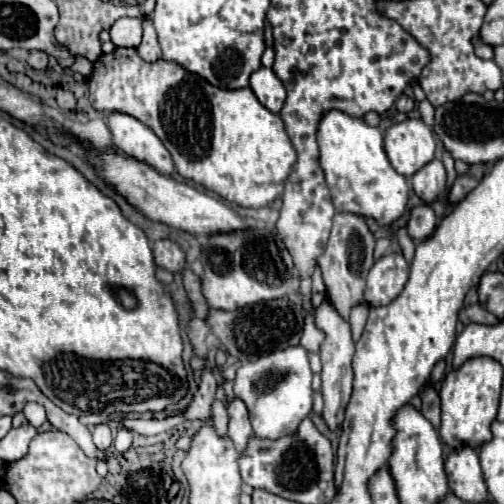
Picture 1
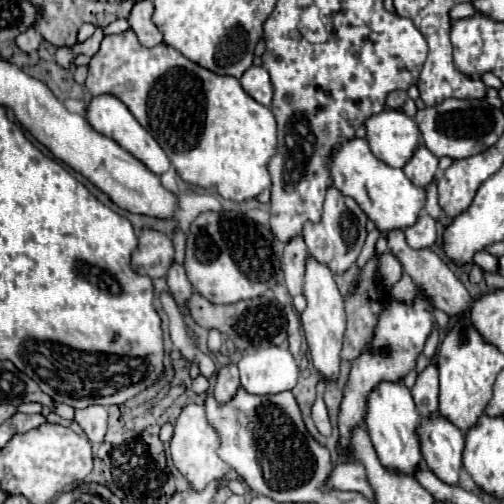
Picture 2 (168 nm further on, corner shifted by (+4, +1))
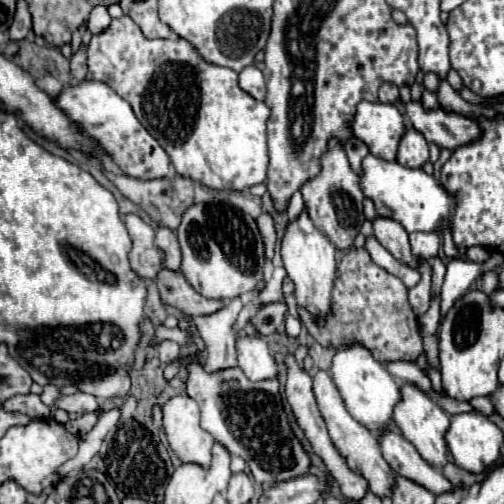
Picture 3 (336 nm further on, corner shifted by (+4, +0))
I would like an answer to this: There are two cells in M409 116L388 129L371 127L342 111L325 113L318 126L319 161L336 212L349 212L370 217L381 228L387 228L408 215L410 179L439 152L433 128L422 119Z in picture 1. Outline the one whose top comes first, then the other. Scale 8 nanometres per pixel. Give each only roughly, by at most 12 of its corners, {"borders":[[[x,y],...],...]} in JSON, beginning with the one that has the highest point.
{"borders":[[[342,111],[318,126],[336,212],[387,228],[408,215],[410,179],[381,127]],[[409,116],[383,129],[393,169],[411,179],[439,152],[433,128]]]}

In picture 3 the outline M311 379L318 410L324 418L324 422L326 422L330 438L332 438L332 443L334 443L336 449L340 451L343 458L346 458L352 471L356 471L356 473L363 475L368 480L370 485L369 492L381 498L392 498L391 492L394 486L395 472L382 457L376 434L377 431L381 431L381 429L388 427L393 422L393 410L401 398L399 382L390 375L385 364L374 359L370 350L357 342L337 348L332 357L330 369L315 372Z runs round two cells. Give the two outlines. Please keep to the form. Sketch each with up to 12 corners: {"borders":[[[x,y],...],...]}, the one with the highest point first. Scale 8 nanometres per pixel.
{"borders":[[[367,347],[337,348],[329,373],[371,433],[393,422],[399,382]],[[329,370],[311,379],[336,449],[369,492],[392,498],[376,434],[350,415]]]}

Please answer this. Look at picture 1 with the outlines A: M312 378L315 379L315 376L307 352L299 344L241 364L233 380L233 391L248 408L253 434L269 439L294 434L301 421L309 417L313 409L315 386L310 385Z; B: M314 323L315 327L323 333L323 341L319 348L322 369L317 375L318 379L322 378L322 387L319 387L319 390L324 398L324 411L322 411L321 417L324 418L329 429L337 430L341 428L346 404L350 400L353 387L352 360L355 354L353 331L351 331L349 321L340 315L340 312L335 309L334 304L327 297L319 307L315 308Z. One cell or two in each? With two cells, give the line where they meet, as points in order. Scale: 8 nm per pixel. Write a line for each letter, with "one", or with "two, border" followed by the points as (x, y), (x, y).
A: one
B: one

